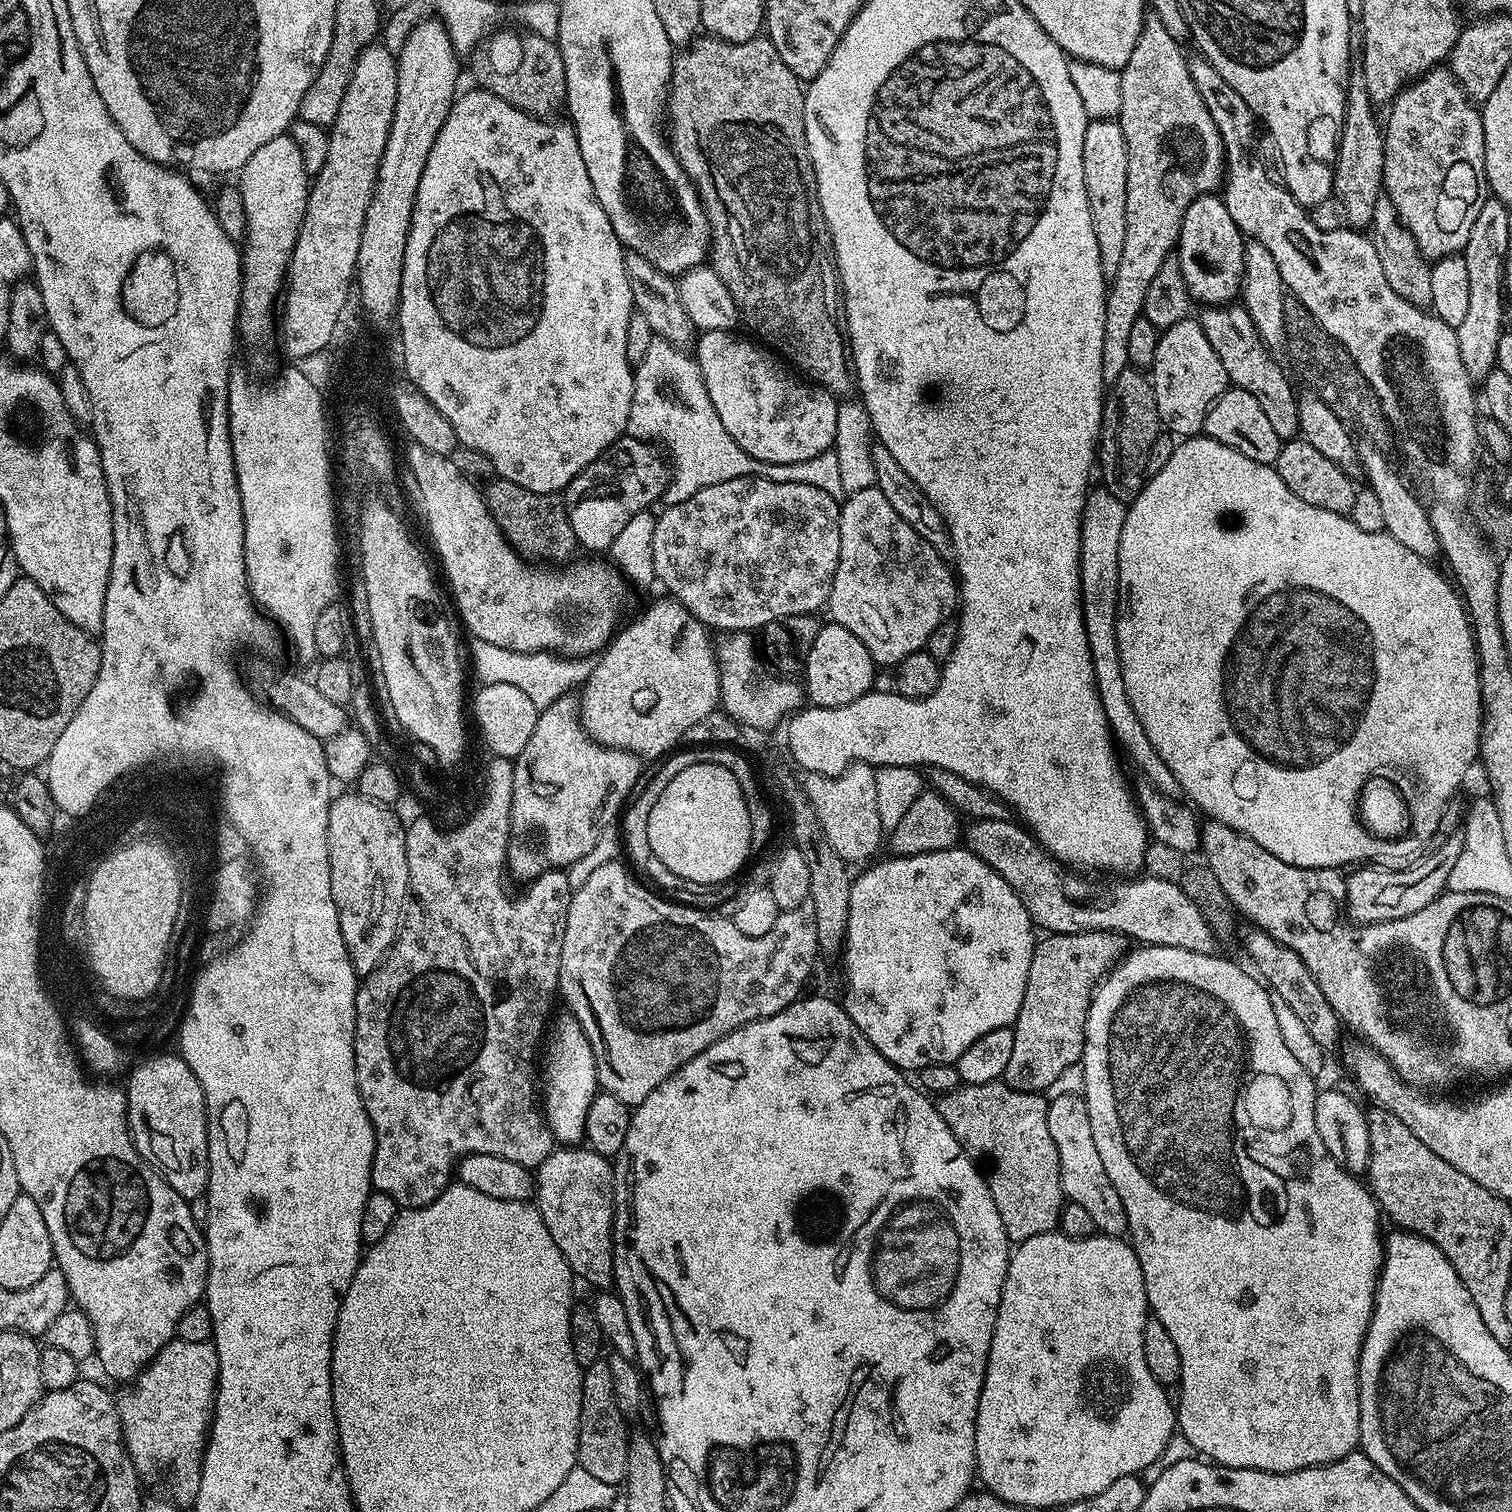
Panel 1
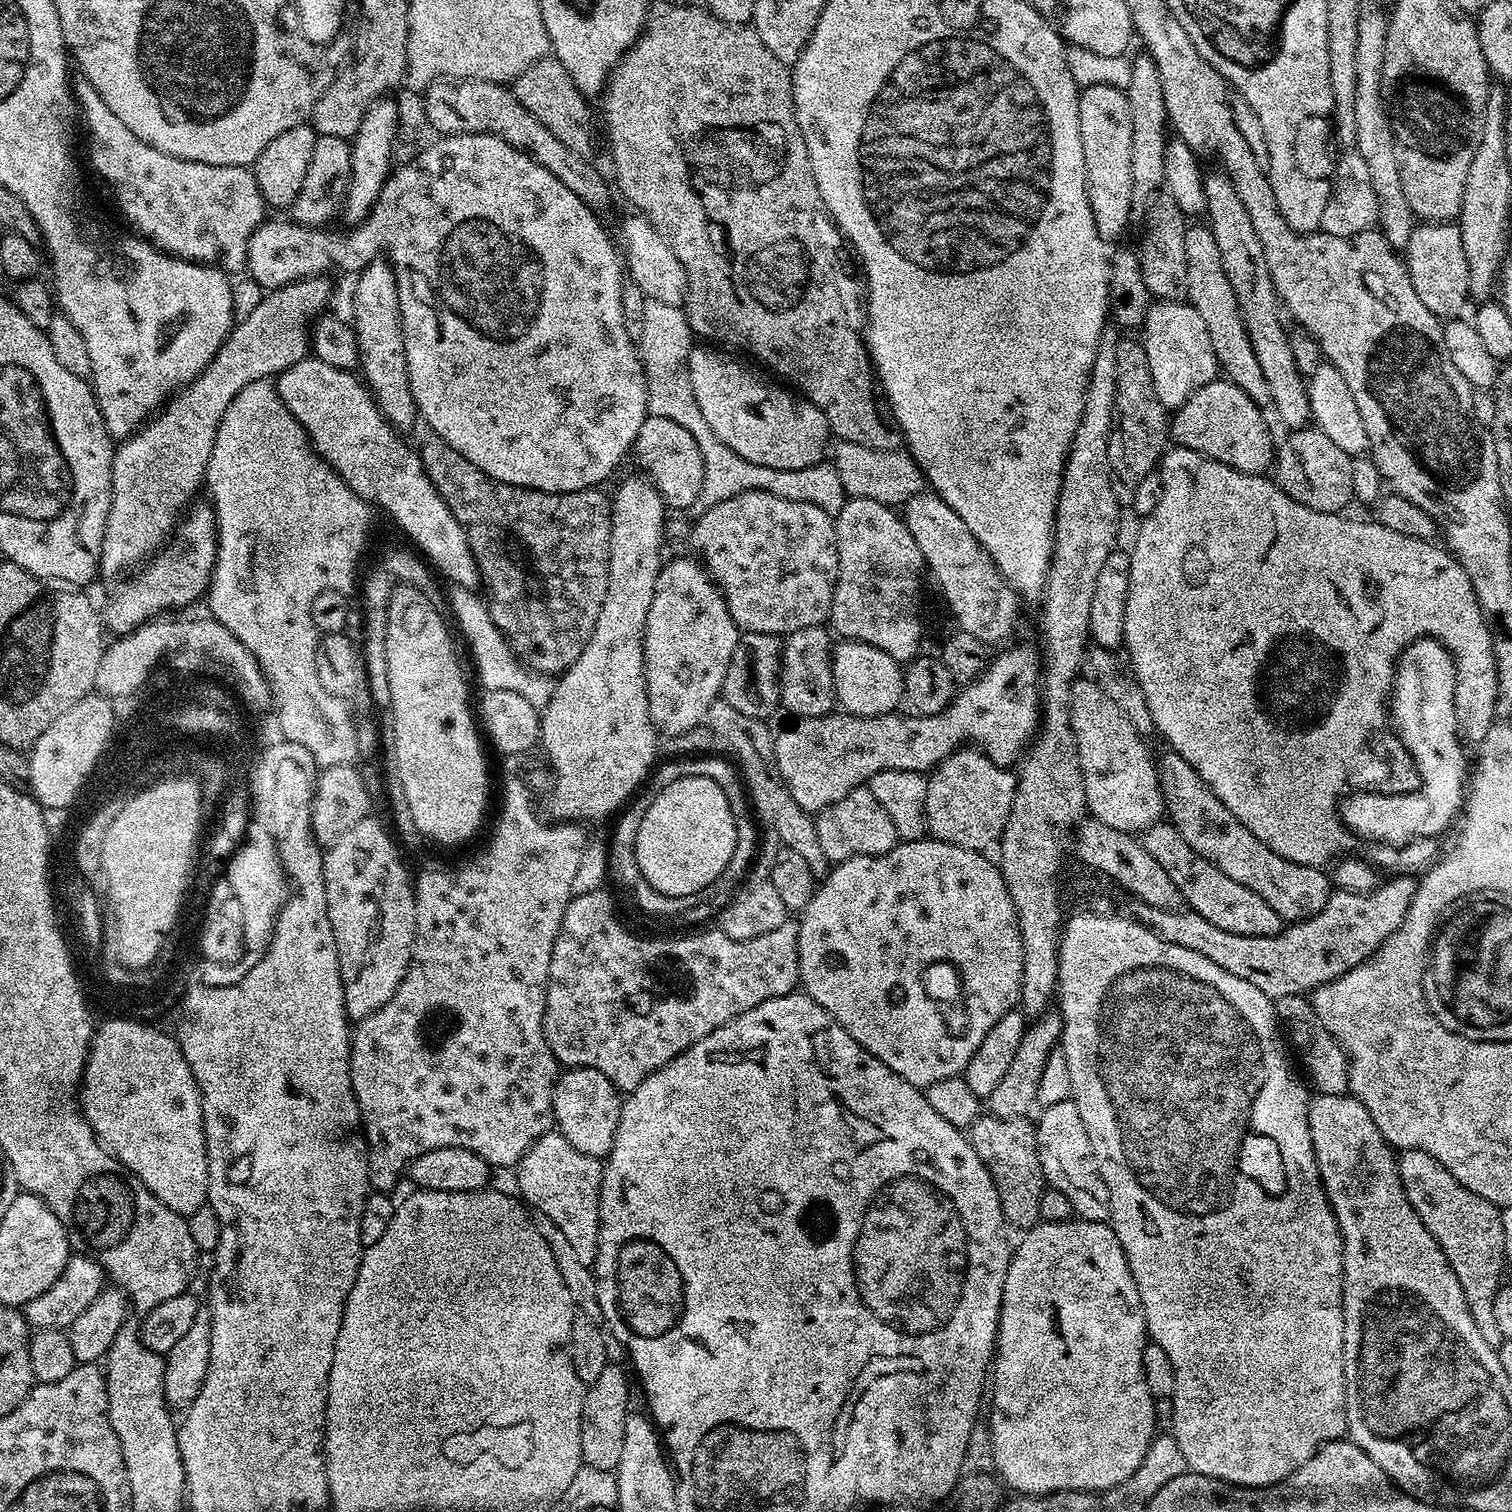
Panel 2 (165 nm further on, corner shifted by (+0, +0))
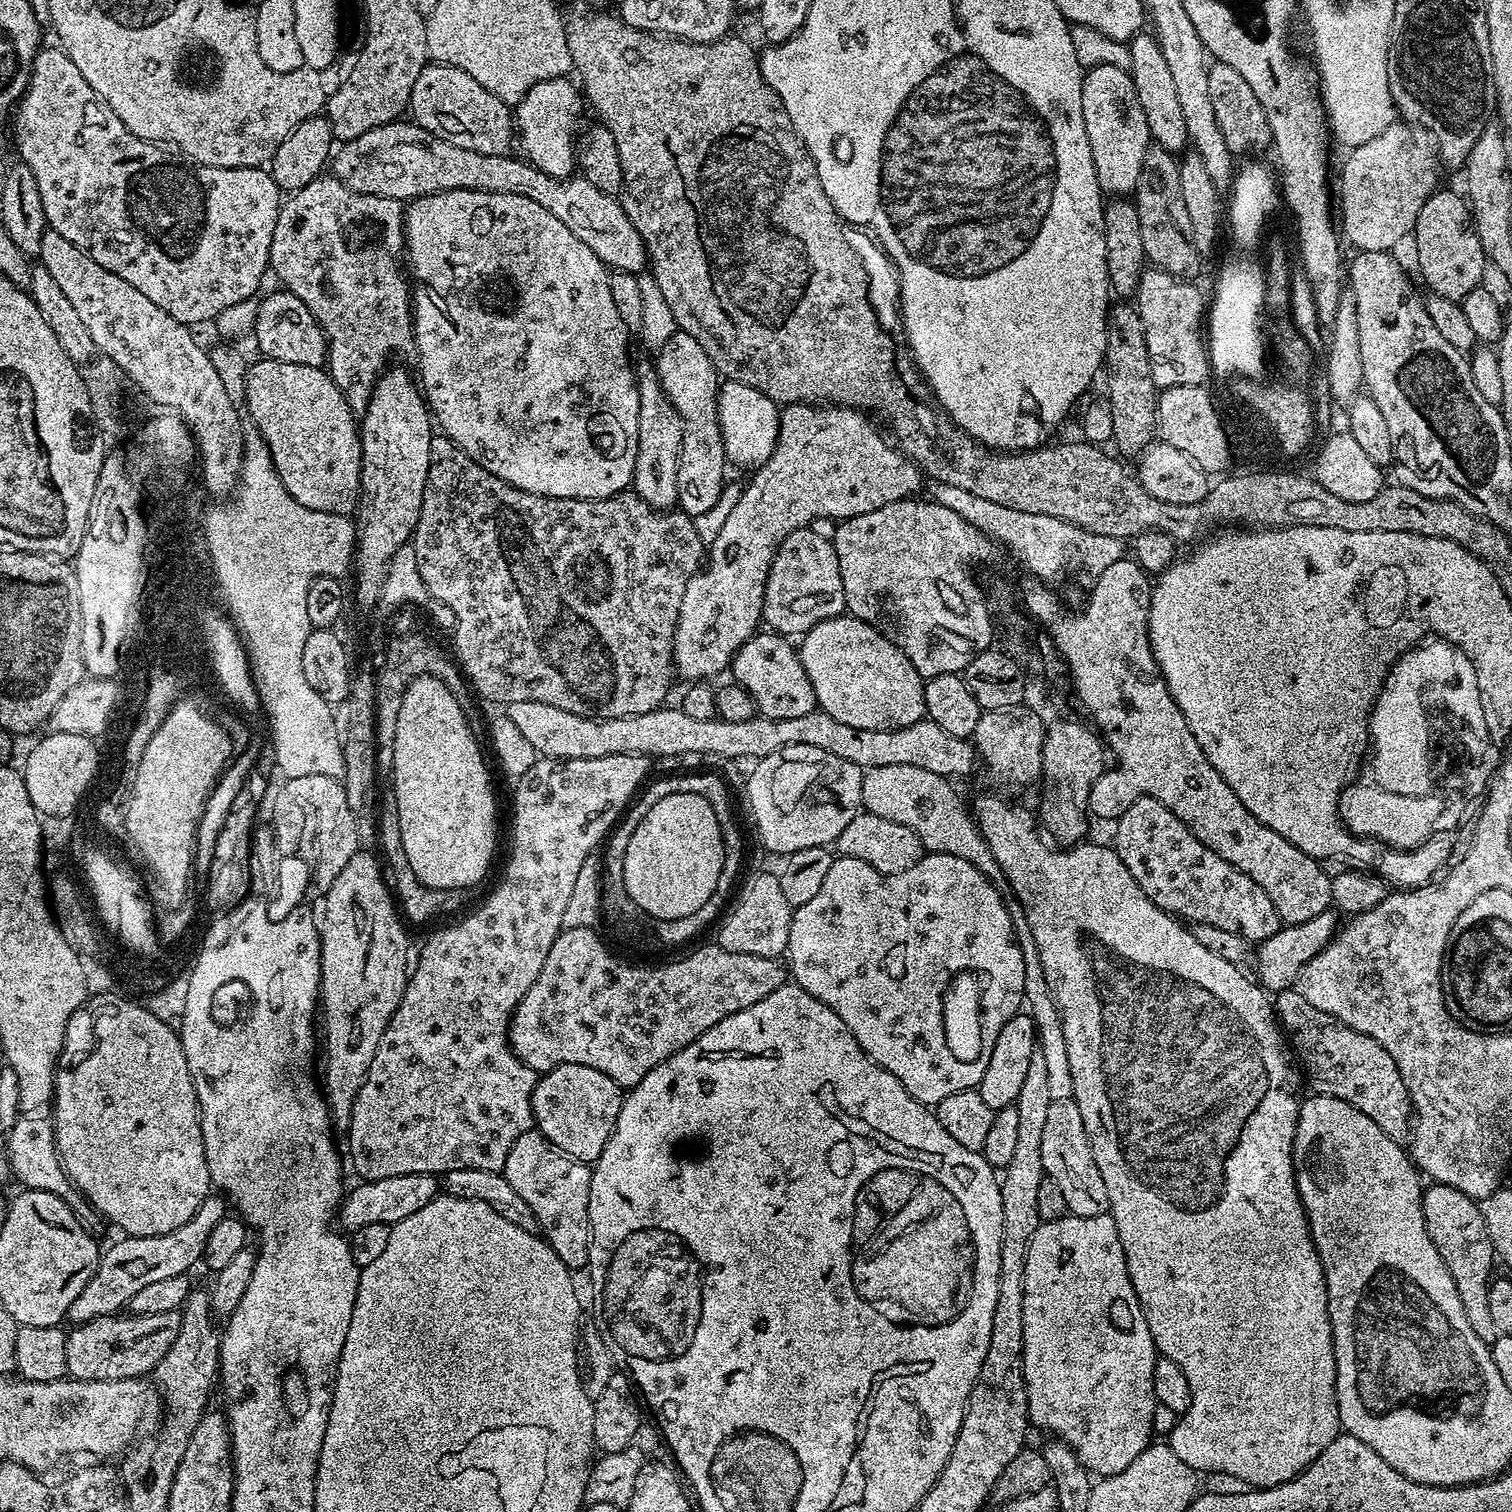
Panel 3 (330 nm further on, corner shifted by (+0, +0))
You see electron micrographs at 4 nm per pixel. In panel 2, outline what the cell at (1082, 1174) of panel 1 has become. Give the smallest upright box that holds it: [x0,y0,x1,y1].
[1035,1098,1110,1221]

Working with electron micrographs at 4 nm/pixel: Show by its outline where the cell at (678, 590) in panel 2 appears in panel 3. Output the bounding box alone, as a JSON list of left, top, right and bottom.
[672,404,922,682]

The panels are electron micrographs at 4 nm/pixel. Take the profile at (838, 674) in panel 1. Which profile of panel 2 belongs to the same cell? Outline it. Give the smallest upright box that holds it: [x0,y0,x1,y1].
[780,626,837,717]

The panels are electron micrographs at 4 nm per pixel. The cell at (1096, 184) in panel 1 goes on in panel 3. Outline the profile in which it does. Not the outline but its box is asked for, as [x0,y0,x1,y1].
[1082,66,1153,198]

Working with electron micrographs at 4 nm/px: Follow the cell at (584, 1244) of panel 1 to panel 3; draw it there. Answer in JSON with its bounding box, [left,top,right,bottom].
[505,1130,592,1270]

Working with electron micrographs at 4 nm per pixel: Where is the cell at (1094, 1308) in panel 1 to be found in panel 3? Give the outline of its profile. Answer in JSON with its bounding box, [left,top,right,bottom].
[1022,1214,1158,1478]

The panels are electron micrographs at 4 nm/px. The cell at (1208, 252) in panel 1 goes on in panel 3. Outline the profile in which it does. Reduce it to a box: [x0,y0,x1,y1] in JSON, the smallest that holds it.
[1127,34,1189,154]

